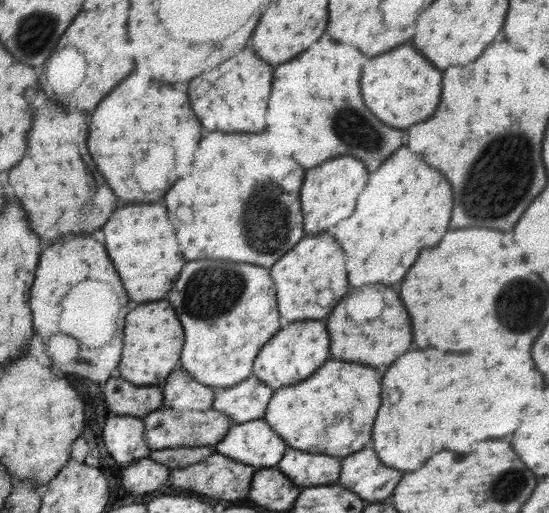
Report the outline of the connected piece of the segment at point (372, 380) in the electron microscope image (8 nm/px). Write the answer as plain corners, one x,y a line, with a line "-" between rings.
327,360
314,376
300,381
297,385
276,389
264,419
287,442
287,445
301,451
325,453
325,431
329,427
329,413
341,413
339,417
353,419
353,429
359,431
359,437
351,447
339,449
339,458
346,458
349,454
365,449
365,445
373,437
373,425
383,403
381,393
383,393
381,371
359,363

